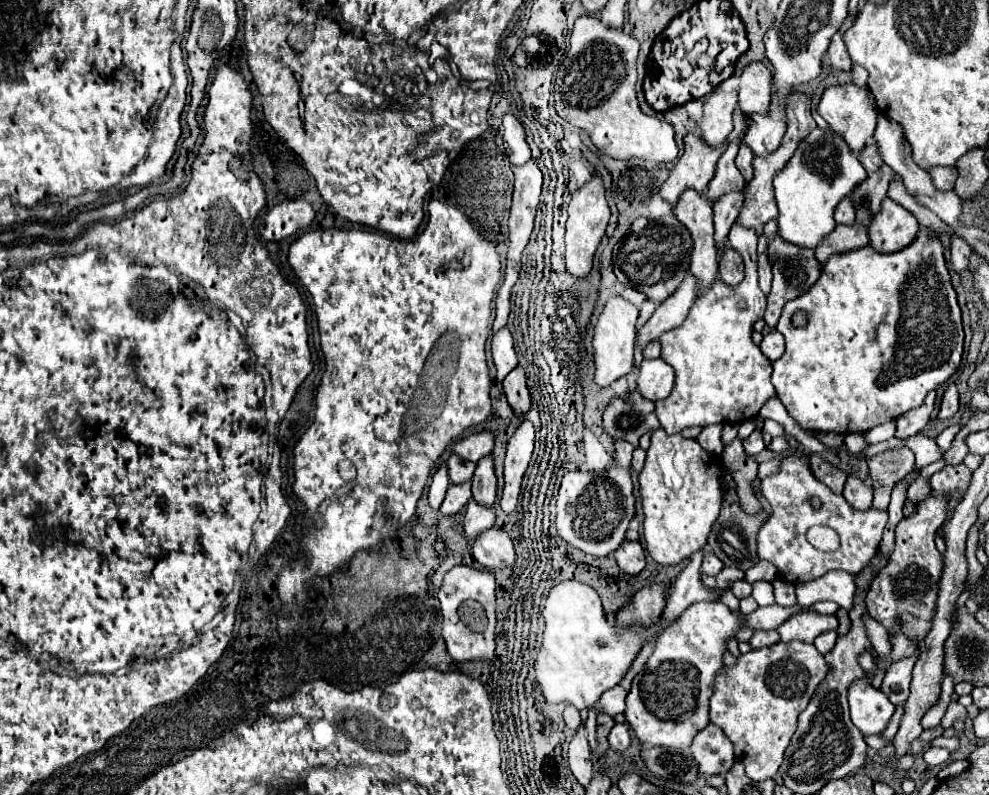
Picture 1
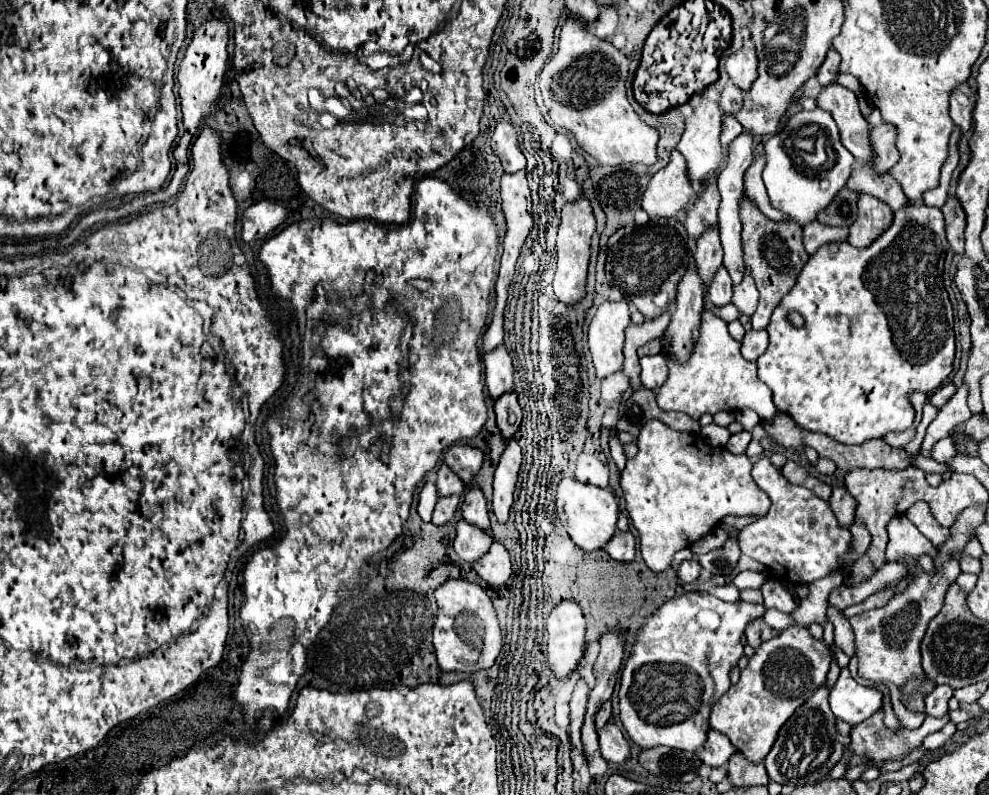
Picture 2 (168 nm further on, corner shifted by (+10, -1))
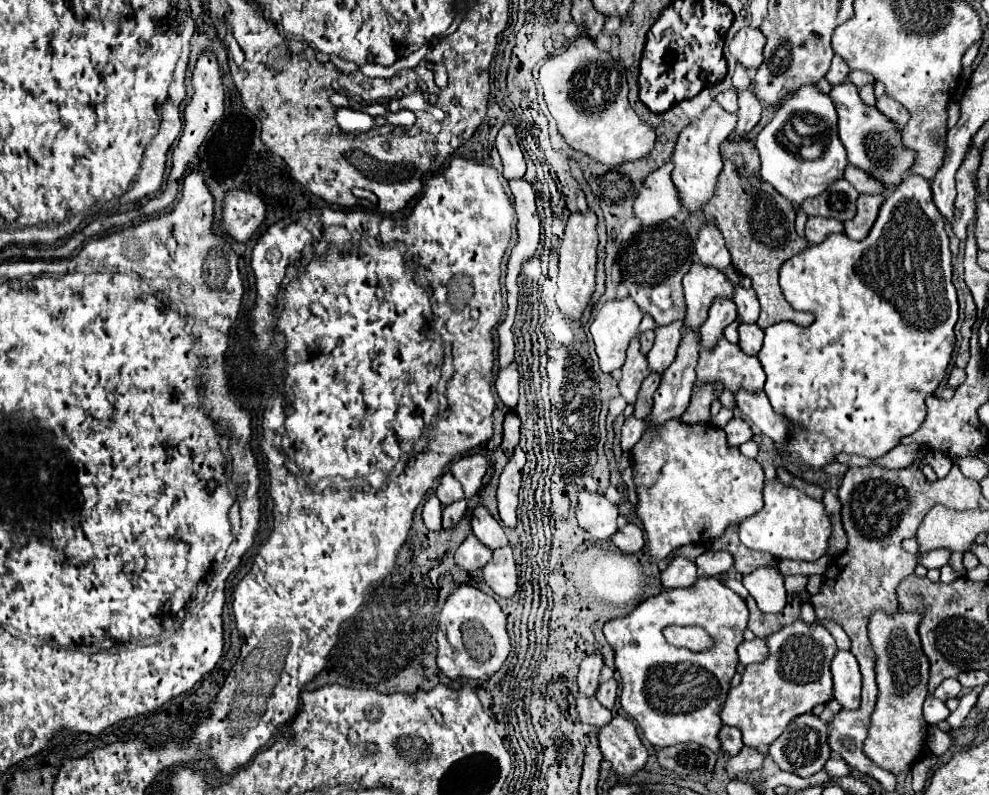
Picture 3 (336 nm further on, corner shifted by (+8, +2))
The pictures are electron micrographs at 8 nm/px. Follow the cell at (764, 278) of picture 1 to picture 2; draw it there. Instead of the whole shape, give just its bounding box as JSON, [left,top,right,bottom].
[733,272,759,316]

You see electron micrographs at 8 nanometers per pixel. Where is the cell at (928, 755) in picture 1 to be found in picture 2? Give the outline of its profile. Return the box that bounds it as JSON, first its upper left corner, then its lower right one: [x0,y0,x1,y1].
[923,724,955,752]

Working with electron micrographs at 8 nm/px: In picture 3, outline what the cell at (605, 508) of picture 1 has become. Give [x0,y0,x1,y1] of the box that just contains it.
[577,491,617,539]

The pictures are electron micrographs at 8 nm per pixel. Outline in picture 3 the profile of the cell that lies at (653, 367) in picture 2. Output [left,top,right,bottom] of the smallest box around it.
[647,321,681,373]

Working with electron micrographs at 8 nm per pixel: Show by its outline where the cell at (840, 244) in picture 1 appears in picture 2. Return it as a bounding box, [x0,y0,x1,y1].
[803,222,849,254]

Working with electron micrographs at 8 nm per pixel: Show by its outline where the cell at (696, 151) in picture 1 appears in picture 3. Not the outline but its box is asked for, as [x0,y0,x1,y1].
[633,163,683,227]

